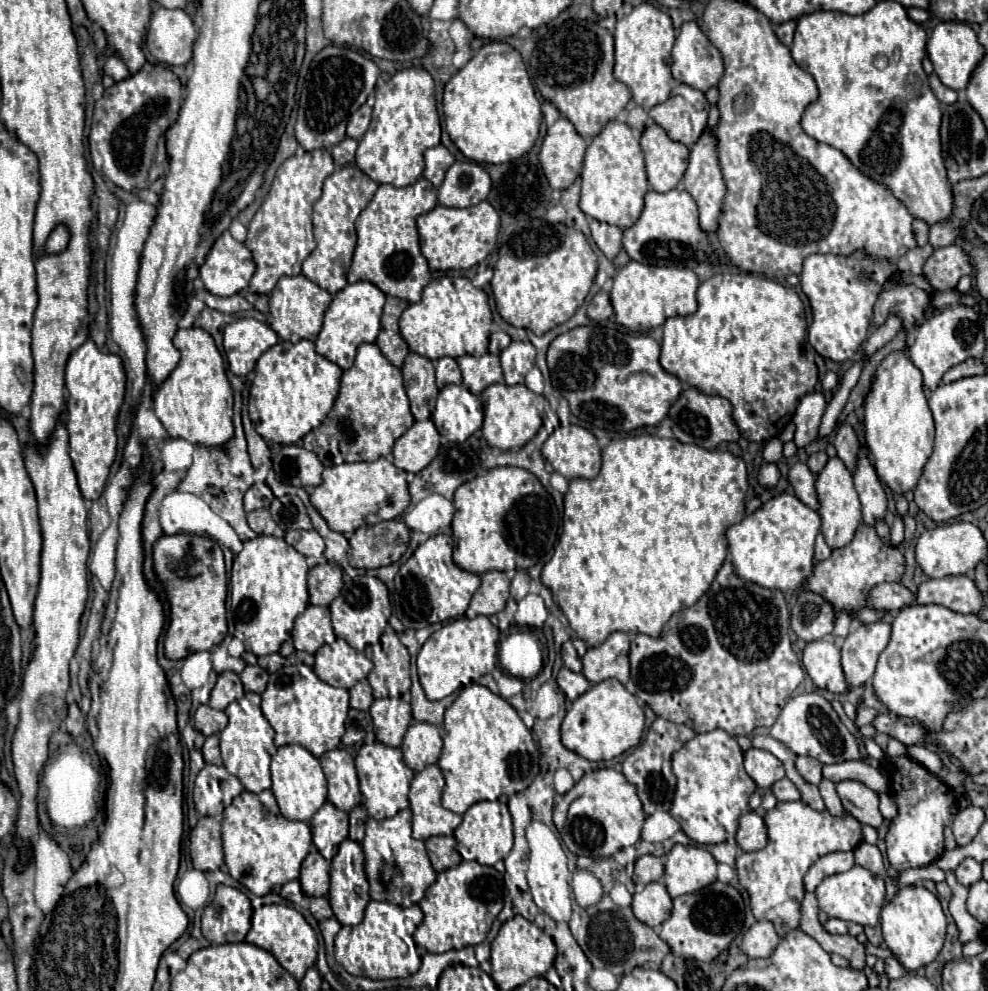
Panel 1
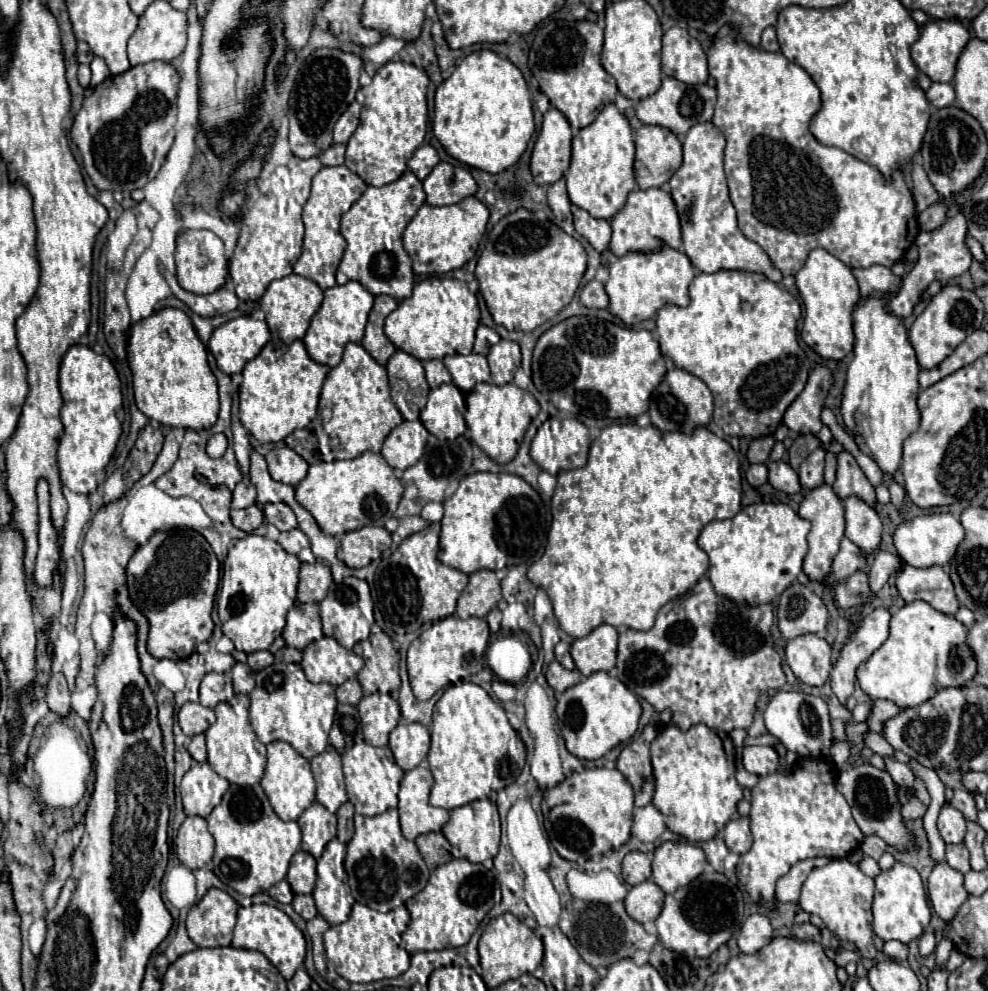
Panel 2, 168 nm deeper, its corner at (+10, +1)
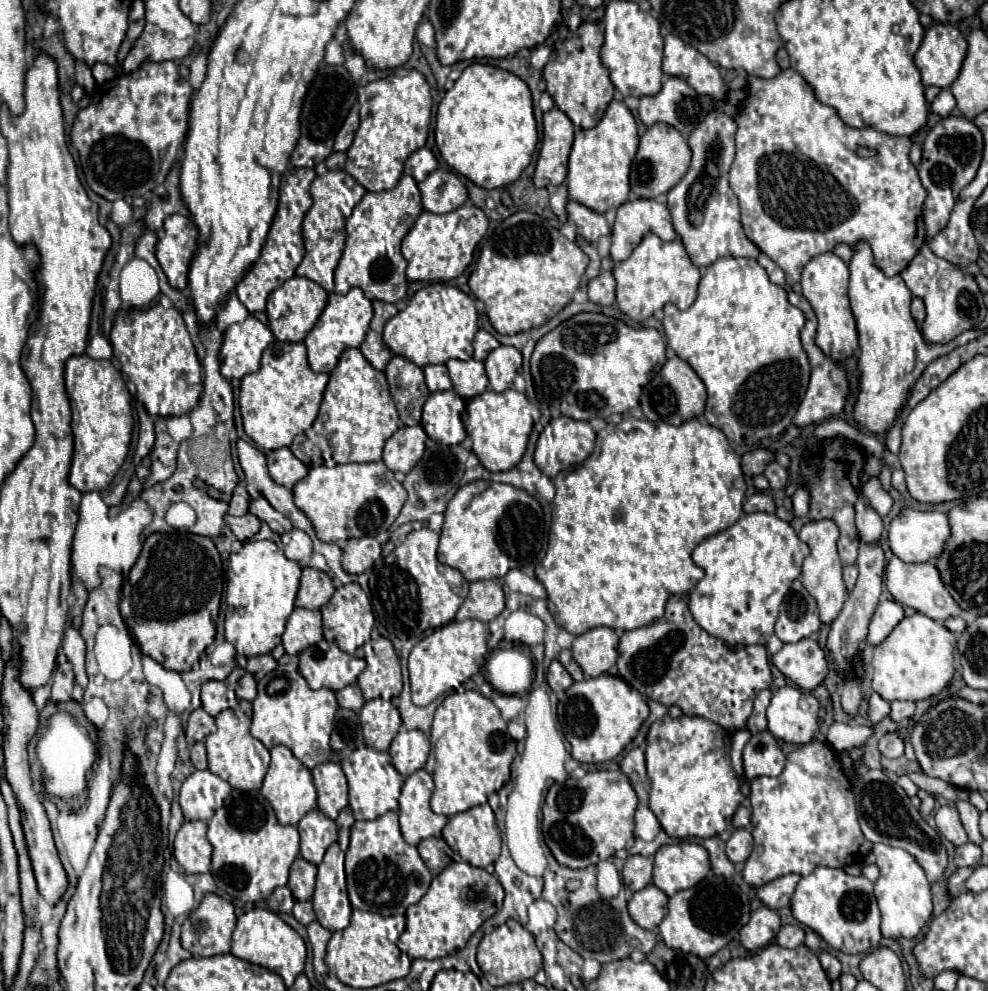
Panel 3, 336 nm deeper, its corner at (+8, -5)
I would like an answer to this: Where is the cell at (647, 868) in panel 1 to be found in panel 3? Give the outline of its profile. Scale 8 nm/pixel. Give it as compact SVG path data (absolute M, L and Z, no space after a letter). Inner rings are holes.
M629 856L623 870L621 870L621 878L623 884L637 892L641 888L645 888L647 884L651 884L651 872L653 872L653 858L651 856Z

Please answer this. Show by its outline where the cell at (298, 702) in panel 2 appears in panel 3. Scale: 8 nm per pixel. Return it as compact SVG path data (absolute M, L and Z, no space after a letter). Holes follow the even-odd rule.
M273 670L257 682L257 698L253 700L251 734L263 742L267 750L277 744L287 746L307 768L327 762L331 756L329 736L334 729L337 700L333 690L311 690L299 672Z

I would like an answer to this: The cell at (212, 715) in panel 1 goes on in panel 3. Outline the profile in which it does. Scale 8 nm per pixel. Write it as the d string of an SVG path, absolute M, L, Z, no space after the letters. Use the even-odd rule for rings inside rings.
M197 708L191 712L189 720L187 720L187 728L185 728L185 736L189 744L201 742L205 740L207 734L211 734L215 730L215 718L209 716L203 708Z

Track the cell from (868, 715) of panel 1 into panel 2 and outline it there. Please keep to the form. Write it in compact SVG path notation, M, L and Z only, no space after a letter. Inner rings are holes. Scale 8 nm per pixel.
M875 700L873 706L871 706L871 714L869 714L869 718L867 718L865 722L867 722L867 726L869 726L871 730L879 732L879 730L881 730L881 724L883 724L887 718L893 718L893 716L899 714L899 712L901 712L899 706L891 704L889 700Z

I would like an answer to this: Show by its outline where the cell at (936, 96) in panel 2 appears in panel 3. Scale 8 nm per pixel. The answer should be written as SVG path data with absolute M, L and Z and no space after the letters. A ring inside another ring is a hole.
M941 90L939 96L935 98L935 102L931 104L931 110L943 118L949 116L953 112L953 108L955 108L955 100L953 100L953 94L949 90Z

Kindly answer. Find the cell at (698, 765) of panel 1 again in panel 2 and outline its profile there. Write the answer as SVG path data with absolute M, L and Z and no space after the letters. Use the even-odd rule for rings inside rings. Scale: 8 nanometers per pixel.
M667 724L651 744L651 764L655 772L653 806L677 836L689 842L711 840L735 816L743 788L735 780L735 762L727 758L725 742L715 730L697 724L681 732Z

